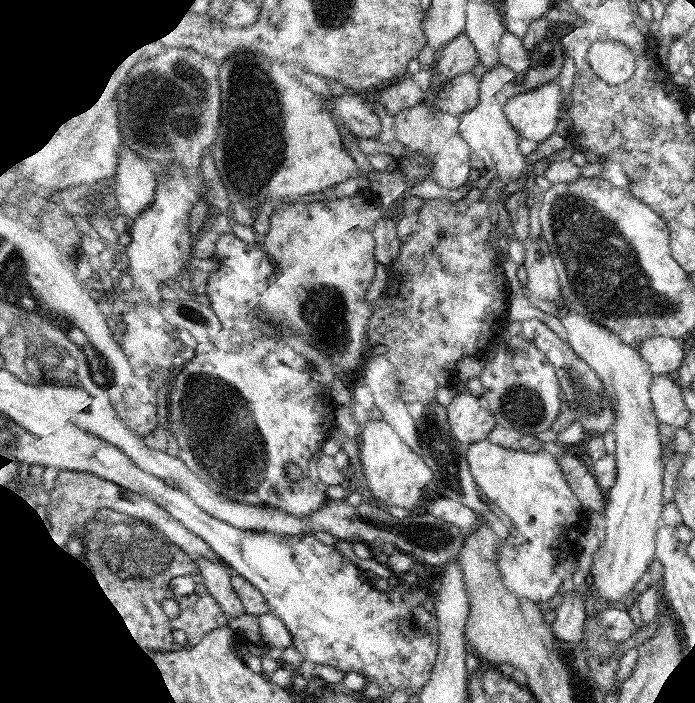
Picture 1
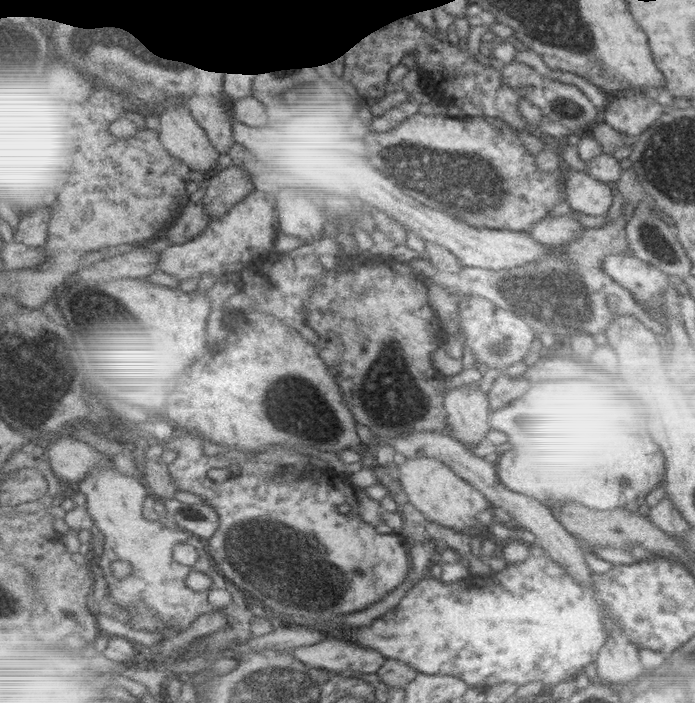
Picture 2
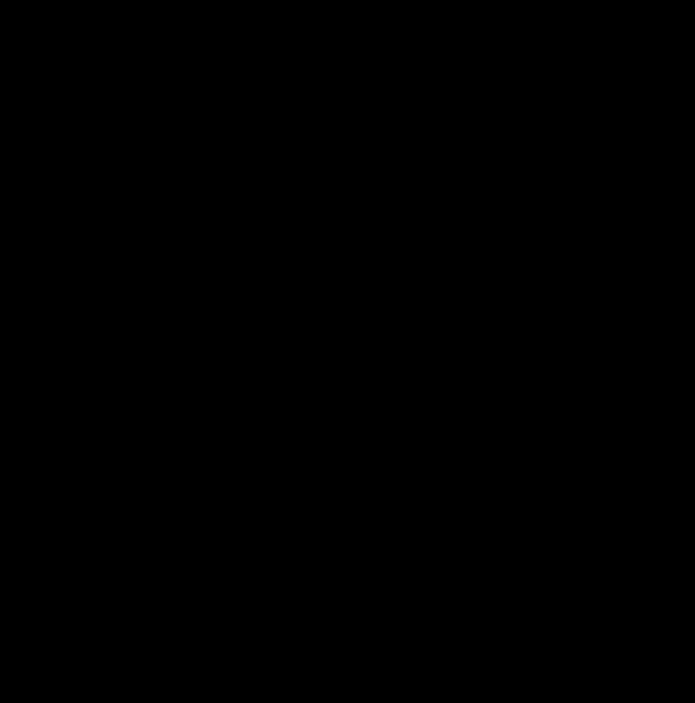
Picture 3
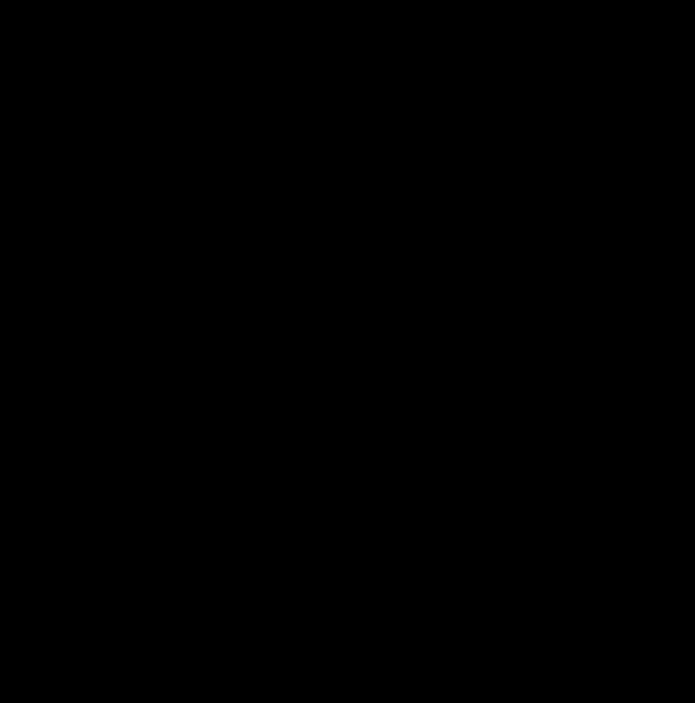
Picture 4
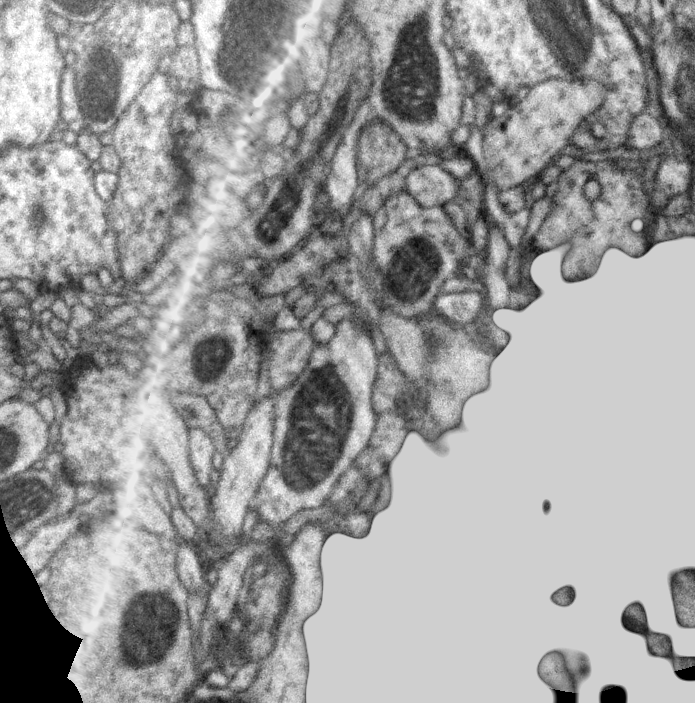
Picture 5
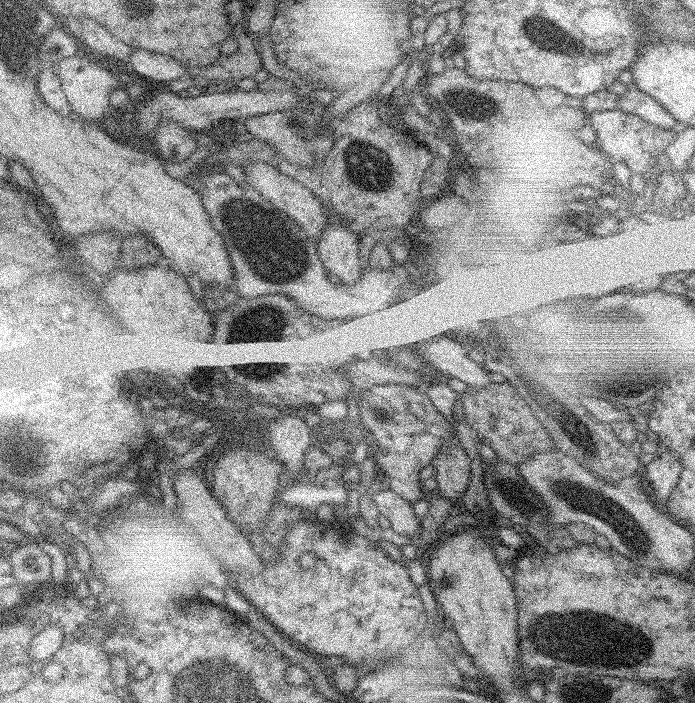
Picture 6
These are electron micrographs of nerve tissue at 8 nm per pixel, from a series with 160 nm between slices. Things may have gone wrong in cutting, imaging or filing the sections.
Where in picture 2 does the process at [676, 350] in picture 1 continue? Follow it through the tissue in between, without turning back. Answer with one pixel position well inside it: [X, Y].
[553, 232]

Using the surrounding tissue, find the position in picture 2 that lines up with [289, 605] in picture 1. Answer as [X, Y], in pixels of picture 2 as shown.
[438, 649]

